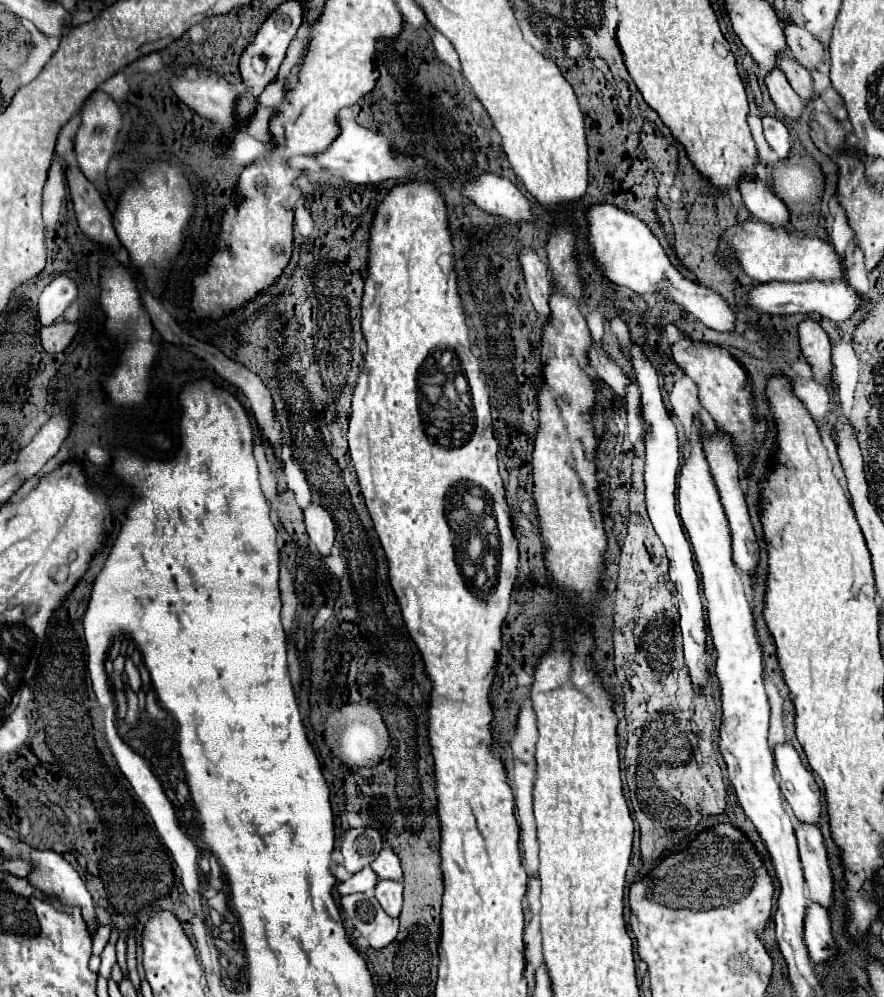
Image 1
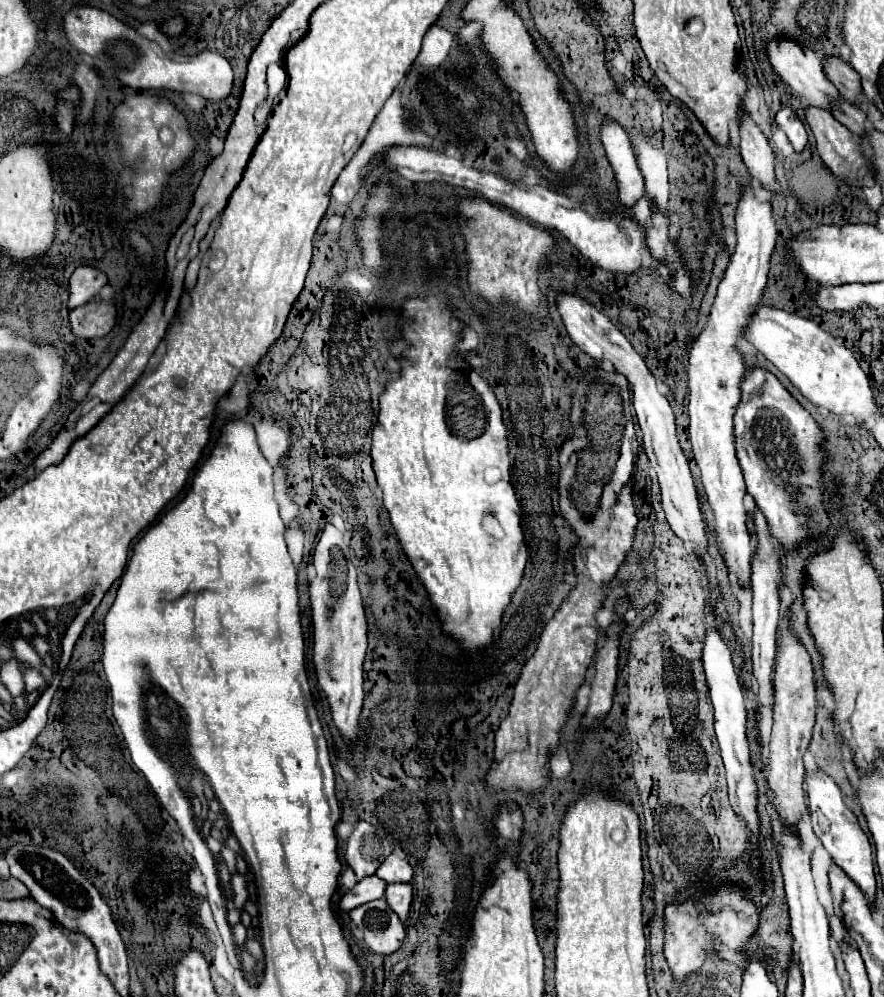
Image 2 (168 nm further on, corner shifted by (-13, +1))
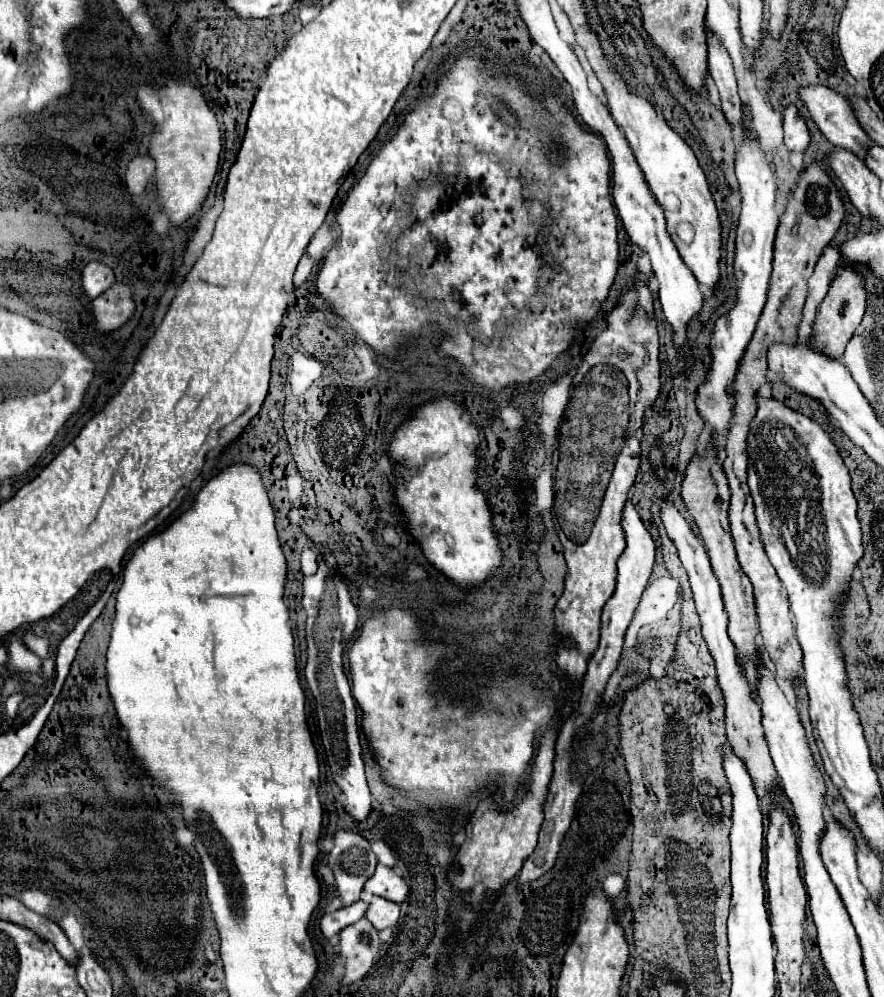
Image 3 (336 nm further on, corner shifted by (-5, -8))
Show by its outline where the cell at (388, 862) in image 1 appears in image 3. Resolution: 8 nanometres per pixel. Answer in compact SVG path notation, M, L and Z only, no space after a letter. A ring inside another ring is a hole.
M377 864L377 870L375 874L367 880L365 884L365 890L375 894L375 896L381 896L381 898L387 898L387 900L393 900L393 902L403 902L407 898L407 892L409 892L409 886L405 884L405 880L395 874L389 866L383 866L383 864Z

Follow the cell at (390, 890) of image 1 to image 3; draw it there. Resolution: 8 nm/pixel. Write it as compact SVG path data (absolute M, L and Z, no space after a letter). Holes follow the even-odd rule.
M373 898L371 904L369 904L369 910L367 910L367 920L371 920L371 924L375 924L377 930L385 930L385 928L391 928L397 924L399 920L399 906L391 900L385 900L385 898Z

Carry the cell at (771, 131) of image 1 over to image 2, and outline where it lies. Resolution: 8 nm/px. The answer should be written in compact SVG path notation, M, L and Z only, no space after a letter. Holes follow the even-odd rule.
M783 107L777 115L775 115L777 125L787 133L791 145L795 147L795 151L803 151L803 147L807 145L807 129L805 123L793 113L791 107Z

